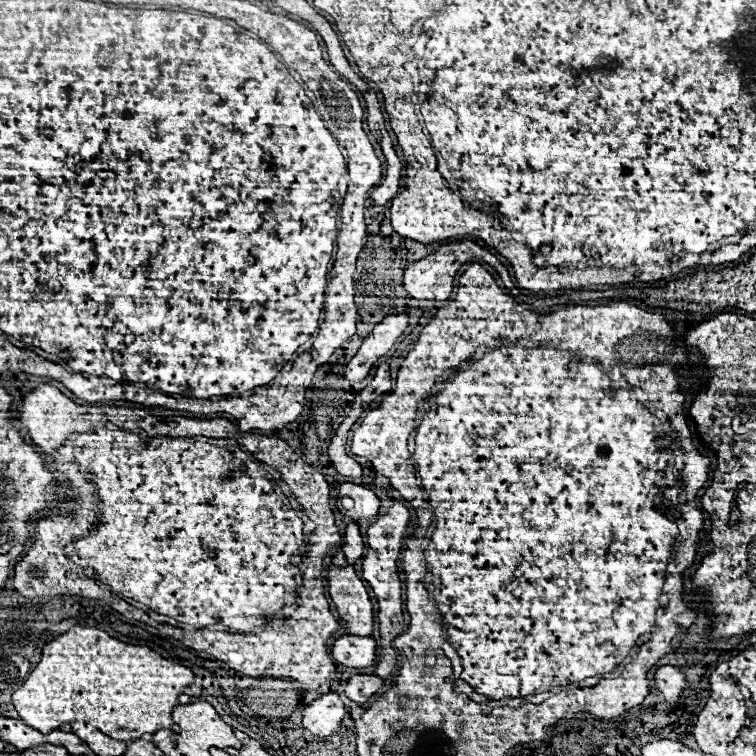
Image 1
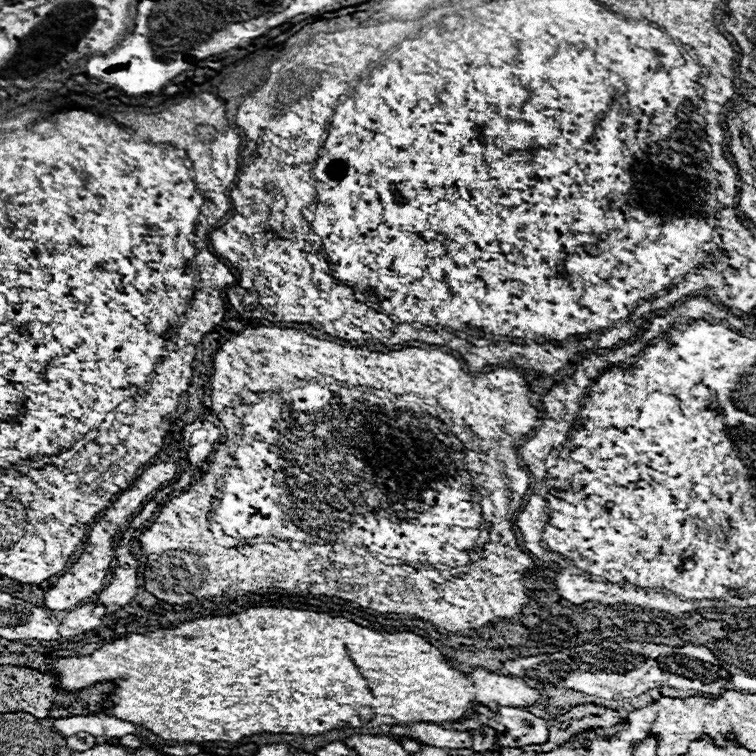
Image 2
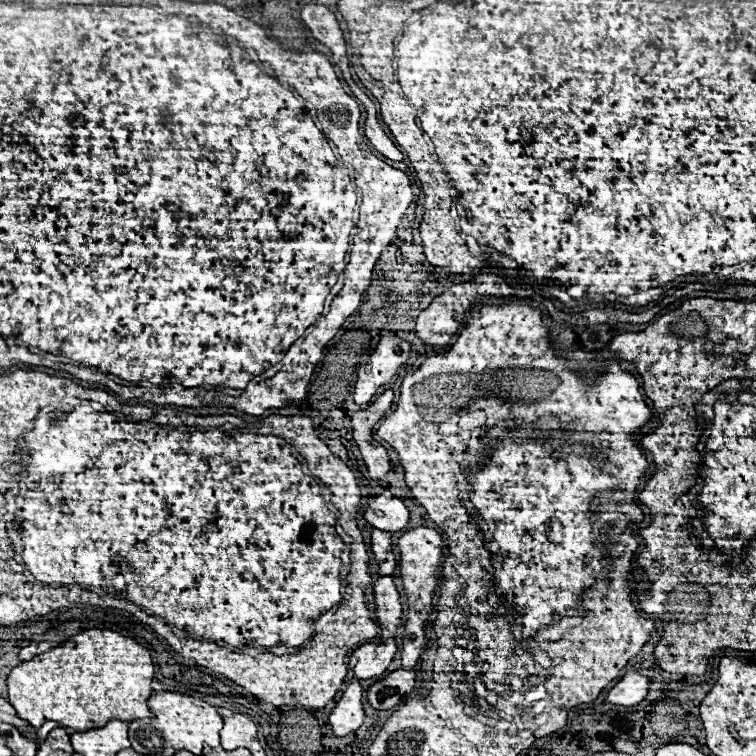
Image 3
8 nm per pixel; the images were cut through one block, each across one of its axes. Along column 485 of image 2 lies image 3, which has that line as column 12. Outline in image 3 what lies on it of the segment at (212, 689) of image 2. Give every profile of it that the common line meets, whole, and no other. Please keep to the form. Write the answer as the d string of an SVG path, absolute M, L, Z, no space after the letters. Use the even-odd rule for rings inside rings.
M86 630L64 642L60 648L38 654L32 660L20 662L16 668L12 668L8 676L8 700L16 708L16 716L26 720L34 728L40 728L44 722L54 720L64 728L86 732L92 728L102 728L110 720L132 722L134 718L152 716L146 704L152 694L152 678L154 666L150 652L144 646L114 630Z

